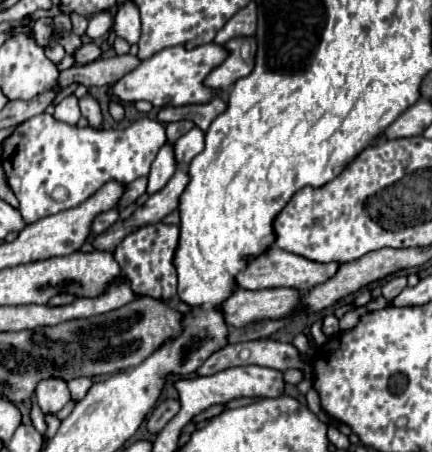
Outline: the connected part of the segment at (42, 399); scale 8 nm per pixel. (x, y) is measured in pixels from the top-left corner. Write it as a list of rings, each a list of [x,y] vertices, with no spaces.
[[[45,379],[37,385],[37,403],[43,413],[57,413],[69,403],[69,389],[63,379]]]

